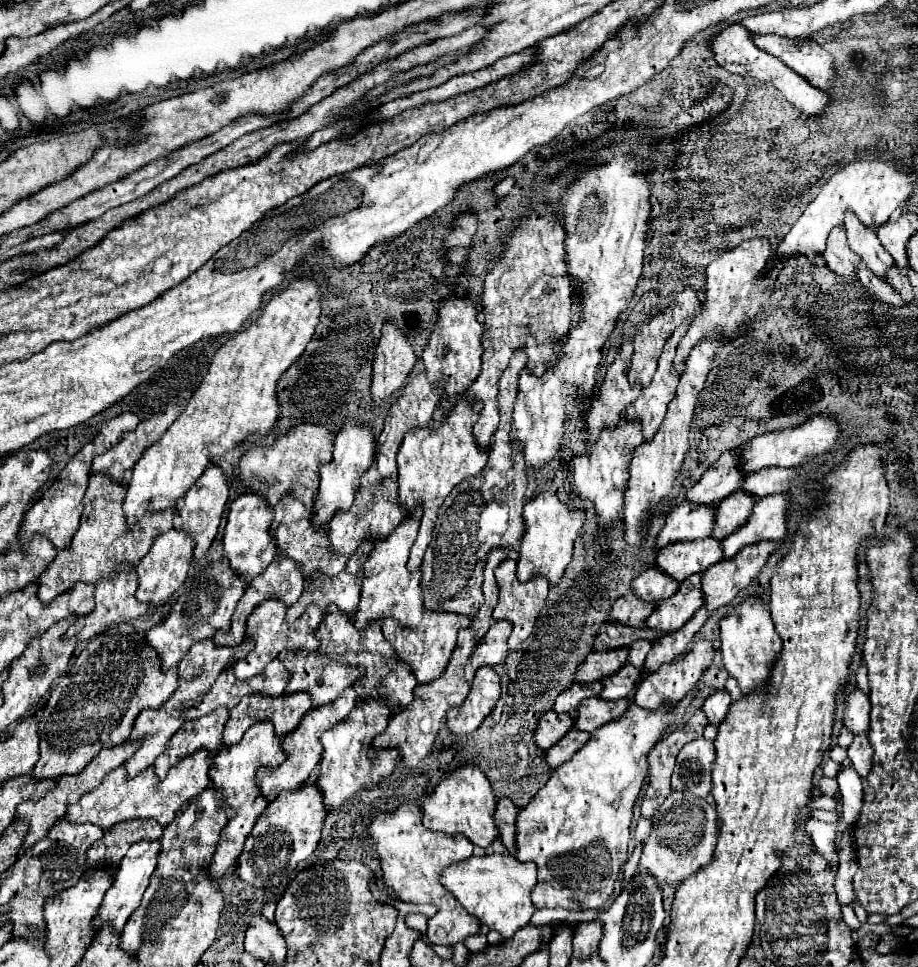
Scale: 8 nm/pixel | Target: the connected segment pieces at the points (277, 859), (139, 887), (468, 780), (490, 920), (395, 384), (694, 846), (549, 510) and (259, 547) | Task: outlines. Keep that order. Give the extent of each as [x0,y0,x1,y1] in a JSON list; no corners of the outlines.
[[237,784,327,888],[91,840,159,934],[421,766,499,848],[441,854,537,938],[371,324,417,406],[639,792,719,886],[517,492,585,586],[223,494,277,582]]

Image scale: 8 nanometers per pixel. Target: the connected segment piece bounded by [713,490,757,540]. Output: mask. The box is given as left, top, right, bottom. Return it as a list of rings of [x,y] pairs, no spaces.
[[[735,492],[717,504],[717,518],[713,528],[713,538],[723,540],[731,532],[735,532],[745,520],[749,520],[749,512],[753,512],[753,496],[745,496],[745,492]]]

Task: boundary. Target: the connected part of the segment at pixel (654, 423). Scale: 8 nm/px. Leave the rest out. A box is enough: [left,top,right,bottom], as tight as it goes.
[625,322,689,440]

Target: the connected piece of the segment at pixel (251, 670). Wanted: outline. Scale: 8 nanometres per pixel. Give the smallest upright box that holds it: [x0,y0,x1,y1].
[233,598,323,678]

